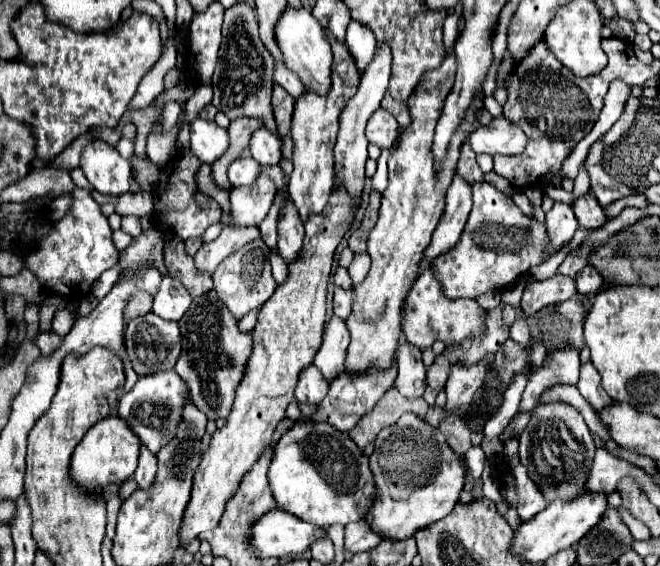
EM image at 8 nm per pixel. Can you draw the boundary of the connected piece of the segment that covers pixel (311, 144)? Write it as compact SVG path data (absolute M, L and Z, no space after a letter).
M327 30L327 40L331 42L333 64L331 76L331 88L325 96L315 94L313 90L305 90L303 96L295 100L295 114L293 114L293 126L291 126L291 138L293 138L293 172L289 178L289 198L299 208L301 220L305 222L309 214L321 212L331 196L333 190L333 146L337 138L339 128L339 116L341 108L345 108L345 102L357 92L359 88L359 68L349 52L349 48L343 42L333 40L331 32Z

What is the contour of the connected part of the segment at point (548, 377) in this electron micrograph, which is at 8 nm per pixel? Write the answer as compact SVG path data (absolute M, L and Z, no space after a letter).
M565 346L561 350L553 350L549 352L545 366L541 370L537 370L525 390L523 390L523 398L519 402L519 410L521 412L531 412L537 406L537 400L541 398L541 394L557 384L577 384L577 376L579 376L579 350L575 346Z

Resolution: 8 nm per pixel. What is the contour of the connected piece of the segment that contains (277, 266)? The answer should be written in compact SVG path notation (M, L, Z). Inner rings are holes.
M273 250L271 252L271 268L273 268L273 278L275 278L275 282L279 284L279 282L283 282L285 280L285 276L287 276L287 264L285 264L285 260Z

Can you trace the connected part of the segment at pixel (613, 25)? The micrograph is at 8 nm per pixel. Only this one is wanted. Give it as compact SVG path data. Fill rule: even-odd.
M617 16L609 20L606 19L604 26L609 27L612 30L614 37L627 43L632 43L636 35L633 24Z

